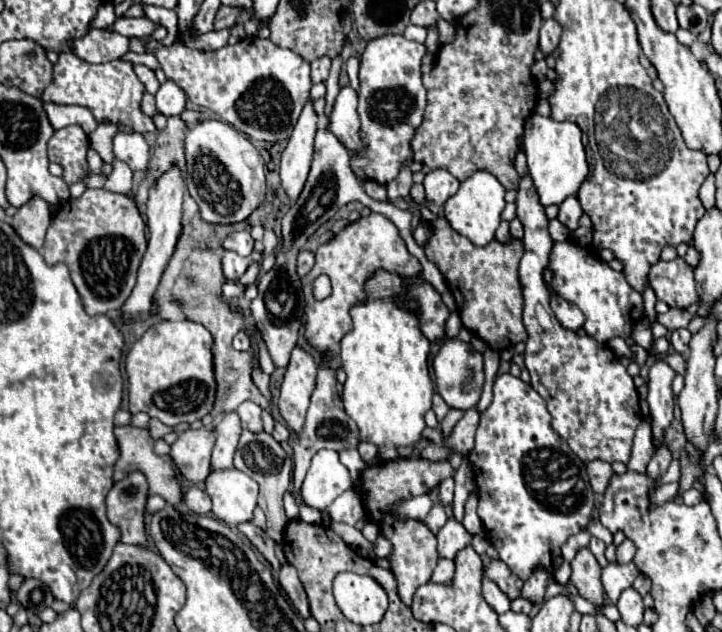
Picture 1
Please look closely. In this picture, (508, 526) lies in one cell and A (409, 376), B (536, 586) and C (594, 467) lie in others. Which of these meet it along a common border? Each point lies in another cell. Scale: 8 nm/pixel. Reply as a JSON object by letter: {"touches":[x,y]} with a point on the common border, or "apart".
{"A":"apart","B":{"touches":[539,568]},"C":{"touches":[589,481]}}

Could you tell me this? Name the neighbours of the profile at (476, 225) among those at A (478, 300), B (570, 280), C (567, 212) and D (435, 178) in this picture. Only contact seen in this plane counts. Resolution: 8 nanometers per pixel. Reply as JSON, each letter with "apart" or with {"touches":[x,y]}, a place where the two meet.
{"A":{"touches":[462,234]},"B":"apart","C":"apart","D":{"touches":[451,196]}}

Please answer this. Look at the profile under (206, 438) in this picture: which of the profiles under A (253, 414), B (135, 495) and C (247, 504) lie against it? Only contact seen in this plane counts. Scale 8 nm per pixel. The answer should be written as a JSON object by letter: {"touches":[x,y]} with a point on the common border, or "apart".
{"A":"apart","B":"apart","C":{"touches":[207,477]}}

